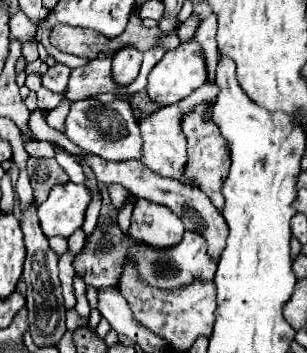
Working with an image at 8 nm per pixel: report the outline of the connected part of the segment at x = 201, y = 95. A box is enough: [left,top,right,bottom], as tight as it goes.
[137,84,219,180]

